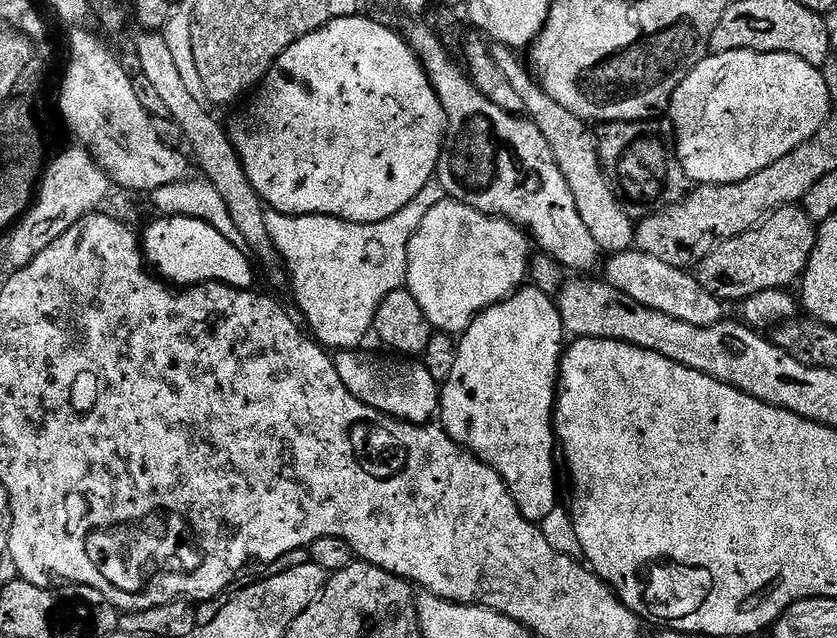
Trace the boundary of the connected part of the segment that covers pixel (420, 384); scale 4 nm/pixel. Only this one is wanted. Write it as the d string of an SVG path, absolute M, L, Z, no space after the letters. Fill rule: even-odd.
M340 350L334 356L342 386L346 386L358 402L369 404L371 408L408 424L427 424L437 415L440 407L438 385L434 378L430 378L430 370L426 370L423 363L412 358L387 360L384 356L364 351Z

